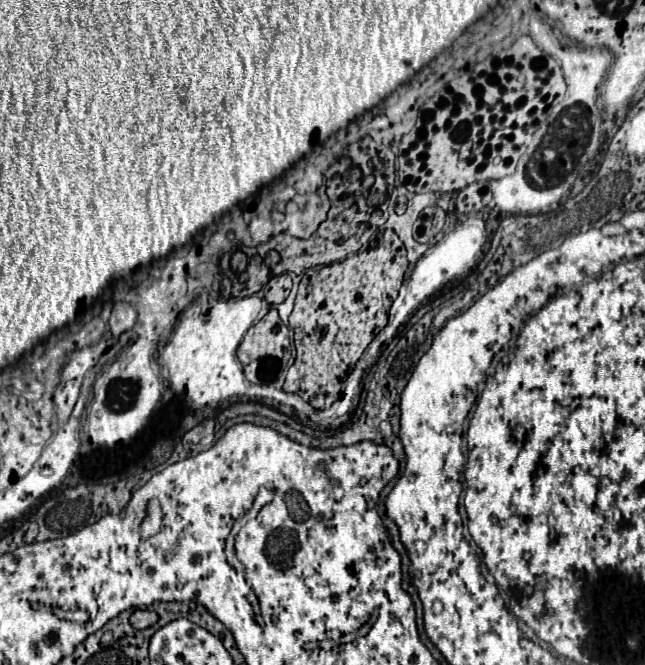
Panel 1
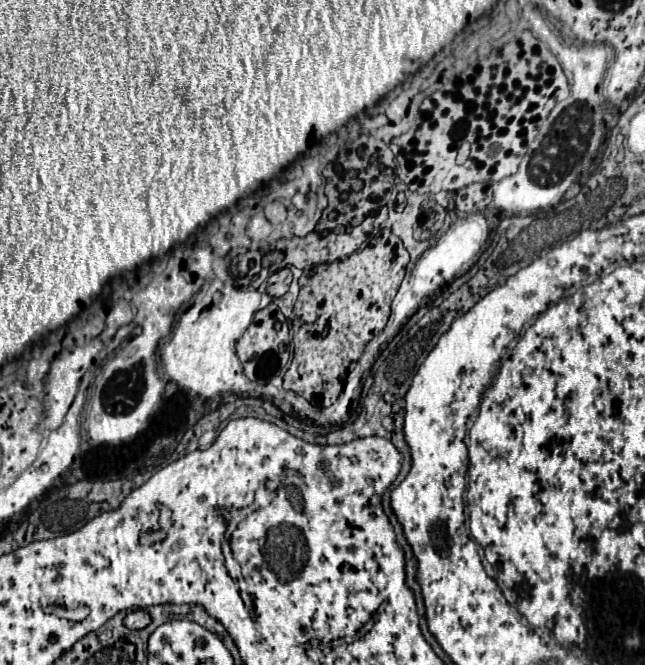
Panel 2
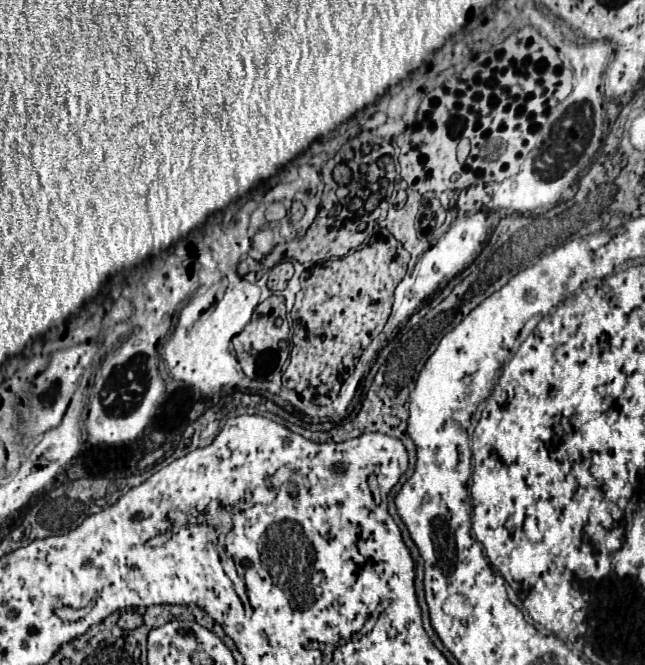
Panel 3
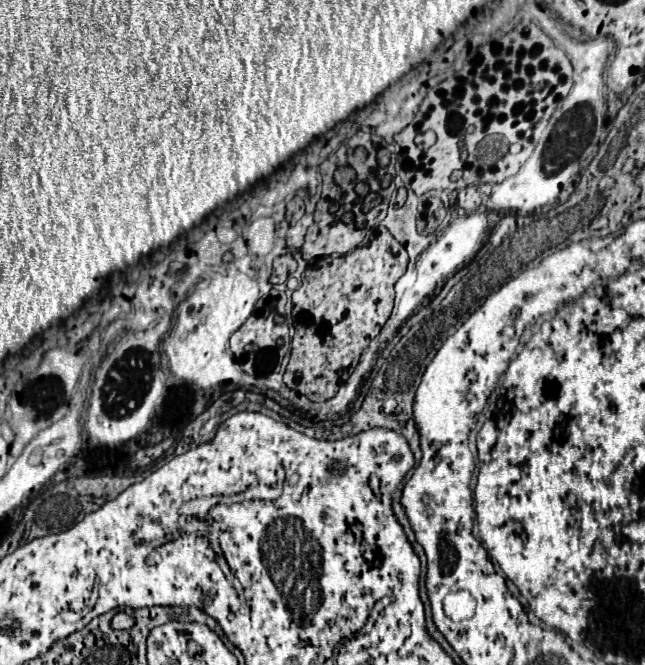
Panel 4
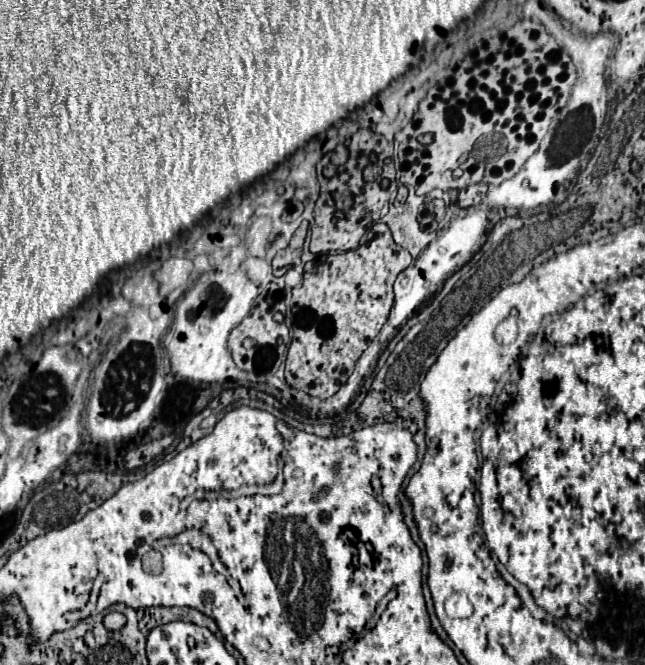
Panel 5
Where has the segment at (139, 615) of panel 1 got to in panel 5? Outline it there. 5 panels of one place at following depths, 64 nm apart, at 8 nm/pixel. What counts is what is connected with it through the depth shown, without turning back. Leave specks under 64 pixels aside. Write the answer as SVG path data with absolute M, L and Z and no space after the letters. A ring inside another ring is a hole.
M108 612L104 616L104 626L108 630L120 630L124 626L124 616L120 612Z

